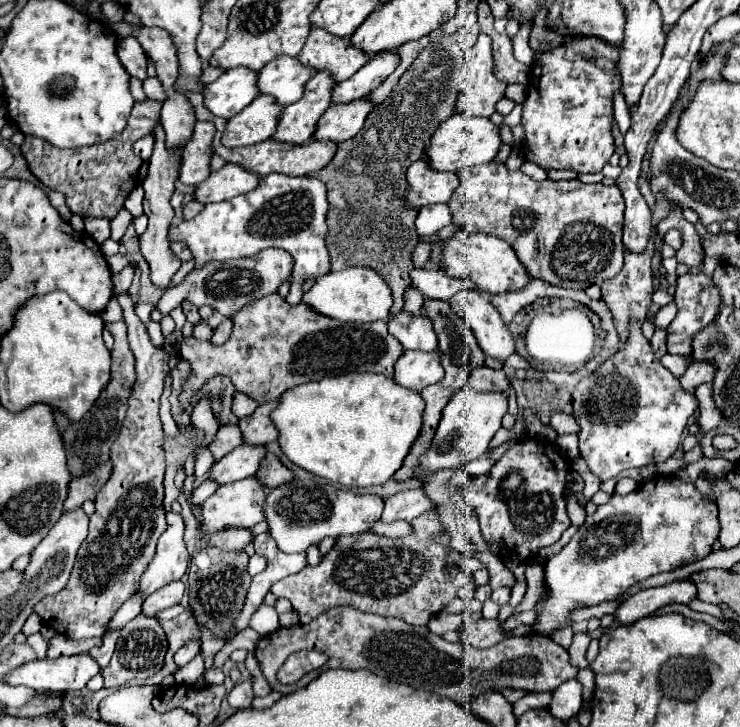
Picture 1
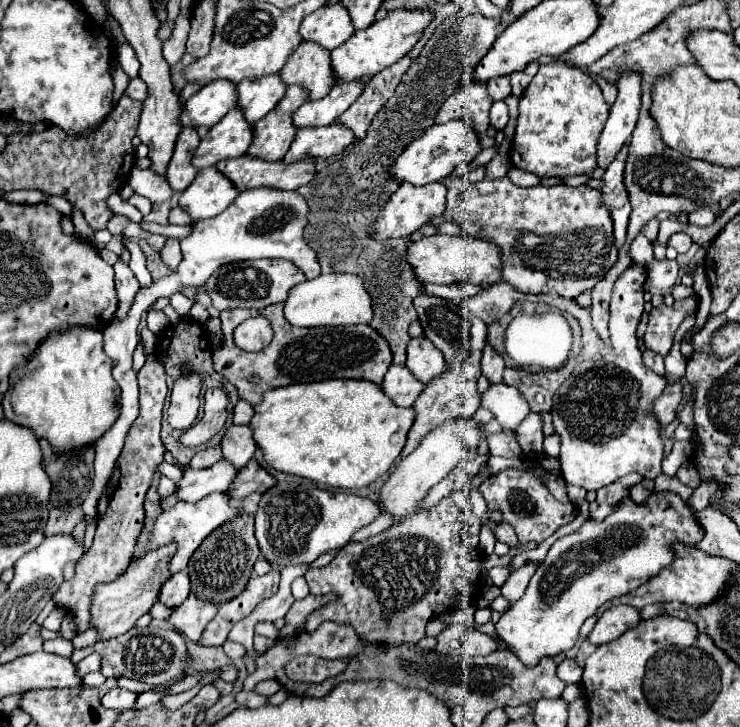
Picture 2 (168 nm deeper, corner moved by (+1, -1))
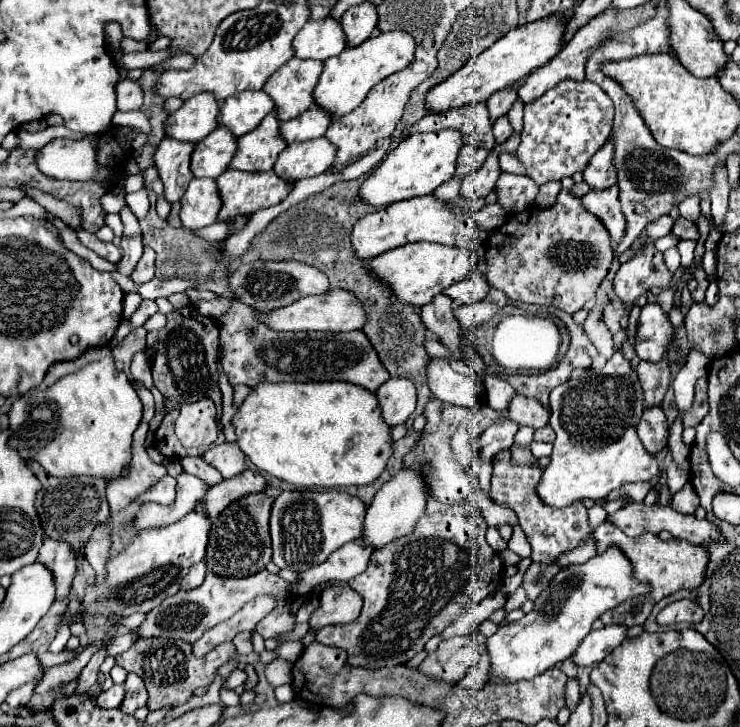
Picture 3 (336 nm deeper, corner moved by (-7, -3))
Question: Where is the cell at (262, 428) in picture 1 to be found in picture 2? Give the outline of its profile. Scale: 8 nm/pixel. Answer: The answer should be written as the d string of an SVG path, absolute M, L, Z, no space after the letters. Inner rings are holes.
M231 425L221 441L223 459L231 461L237 469L245 467L253 459L257 445L251 437L251 425Z

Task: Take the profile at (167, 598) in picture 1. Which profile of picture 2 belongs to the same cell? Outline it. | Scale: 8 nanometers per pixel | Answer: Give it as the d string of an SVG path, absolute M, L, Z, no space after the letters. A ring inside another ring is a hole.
M179 571L175 573L163 587L159 593L159 603L163 603L165 607L175 609L175 605L183 603L189 597L189 575L187 571Z

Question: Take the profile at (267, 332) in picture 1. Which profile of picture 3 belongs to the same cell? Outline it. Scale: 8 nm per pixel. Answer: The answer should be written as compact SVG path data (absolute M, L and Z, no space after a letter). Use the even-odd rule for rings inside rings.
M235 303L233 309L221 317L219 321L221 329L221 367L227 375L227 379L233 385L249 385L253 387L255 383L267 381L347 381L359 387L365 387L367 391L375 393L381 383L389 379L389 373L381 365L375 349L367 341L363 331L351 331L351 333L277 333L267 329L255 319L255 313L251 307L243 303Z

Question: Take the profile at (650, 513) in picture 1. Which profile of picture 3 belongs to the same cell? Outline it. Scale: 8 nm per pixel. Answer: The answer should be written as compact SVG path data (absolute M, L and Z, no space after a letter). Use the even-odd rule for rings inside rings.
M609 547L603 555L595 555L583 565L569 565L557 573L551 585L539 595L531 613L519 621L501 625L497 633L487 639L487 653L491 661L487 683L515 683L541 675L575 653L601 613L617 607L625 599L647 593L649 585L639 583L631 575L631 563L617 547Z

